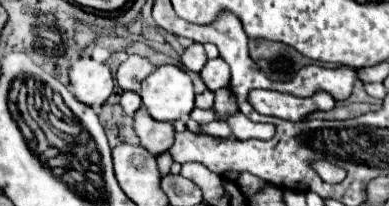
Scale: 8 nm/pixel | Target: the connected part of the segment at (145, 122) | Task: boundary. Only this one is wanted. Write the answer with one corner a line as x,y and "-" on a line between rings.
141,106
135,112
135,132
141,140
141,146
147,148
155,156
161,152
167,152
173,146
173,136
175,136
173,124
157,122
155,118
149,116
145,106

